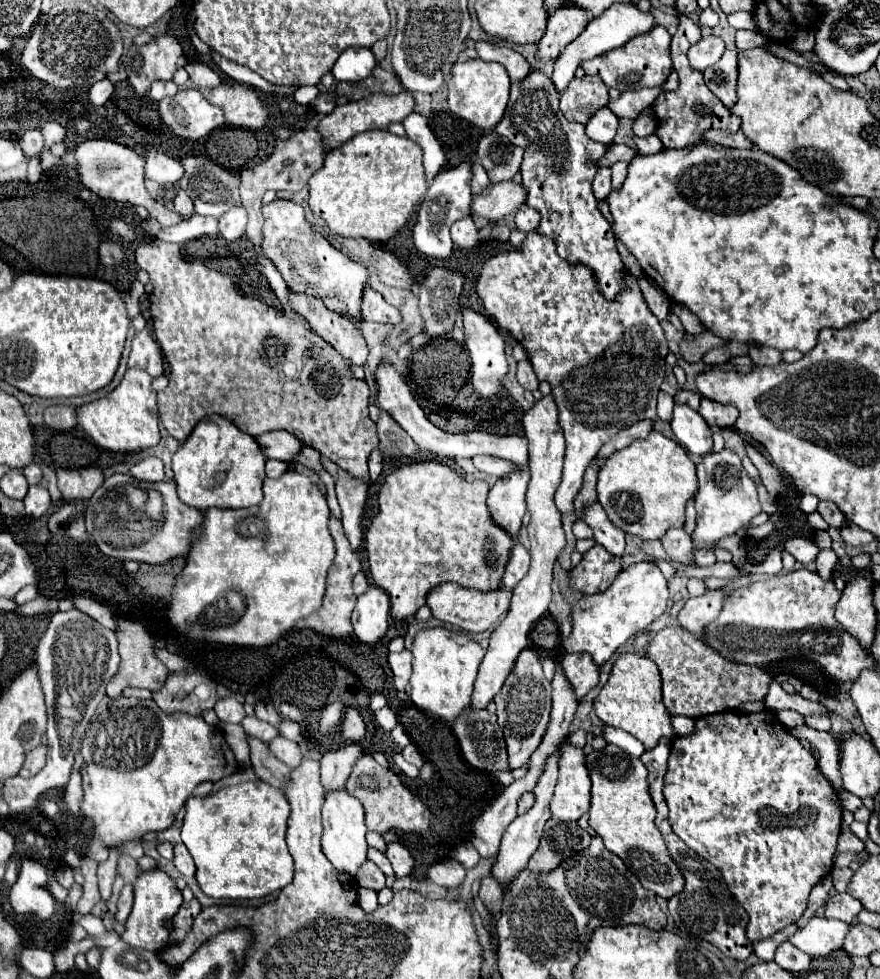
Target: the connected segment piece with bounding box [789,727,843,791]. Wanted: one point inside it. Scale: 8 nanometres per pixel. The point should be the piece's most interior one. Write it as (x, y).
(829, 747)

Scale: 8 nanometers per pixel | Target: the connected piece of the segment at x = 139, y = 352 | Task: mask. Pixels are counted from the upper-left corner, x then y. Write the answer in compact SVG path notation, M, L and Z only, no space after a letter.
M141 331L133 337L133 347L131 347L127 367L129 369L139 367L139 369L147 371L153 379L163 375L163 355L161 355L159 345L149 335L149 331Z

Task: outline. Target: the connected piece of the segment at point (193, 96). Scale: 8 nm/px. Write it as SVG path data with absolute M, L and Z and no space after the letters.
M181 89L175 97L163 99L159 113L165 125L185 139L203 139L213 129L225 125L221 109L211 105L197 89Z

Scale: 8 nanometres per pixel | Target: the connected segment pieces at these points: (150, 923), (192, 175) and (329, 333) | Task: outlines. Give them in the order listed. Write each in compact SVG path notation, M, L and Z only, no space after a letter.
M161 869L145 871L135 881L133 889L135 889L135 903L133 903L133 911L125 923L125 931L121 933L121 939L131 947L159 951L167 945L169 935L171 935L171 929L167 929L167 923L173 921L175 913L179 911L179 907L183 903L181 891L175 887L175 881Z
M187 155L181 159L181 163L183 163L185 173L179 179L179 187L183 191L187 191L187 195L193 199L195 213L221 217L225 211L239 205L239 191L237 191L239 179L237 179L235 171L225 169L225 167L217 165L215 161L211 161L209 157L203 157L203 155Z
M287 289L289 293L289 307L293 313L301 315L319 337L323 337L327 343L331 343L345 359L349 359L355 365L365 365L367 359L367 343L363 339L363 333L355 327L355 323L349 317L339 315L337 311L331 311L313 295L307 293L295 293Z

